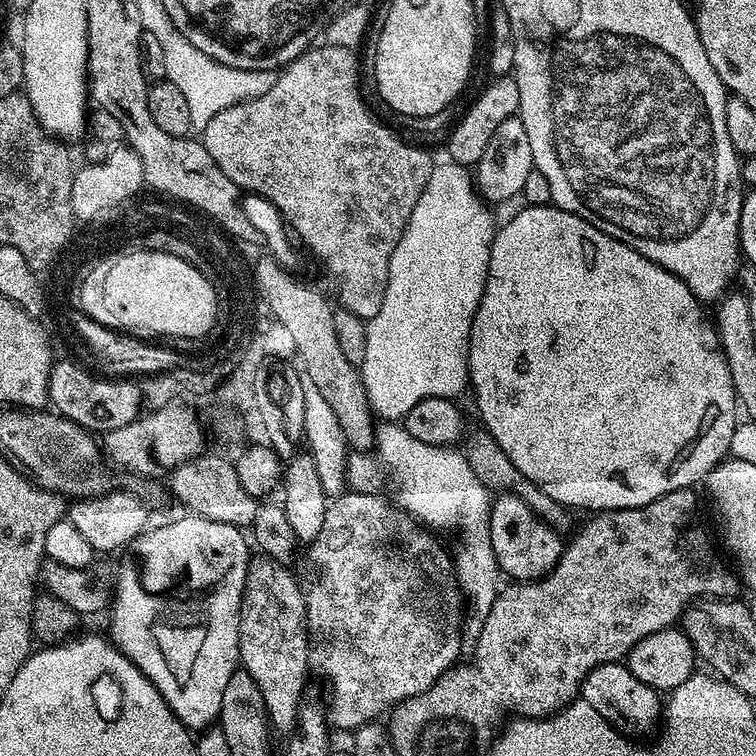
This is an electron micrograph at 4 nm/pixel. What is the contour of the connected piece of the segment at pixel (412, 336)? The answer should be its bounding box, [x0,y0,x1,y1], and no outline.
[359,162,498,422]

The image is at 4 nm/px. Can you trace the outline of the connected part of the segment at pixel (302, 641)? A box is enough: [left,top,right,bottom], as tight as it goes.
[239,556,310,735]

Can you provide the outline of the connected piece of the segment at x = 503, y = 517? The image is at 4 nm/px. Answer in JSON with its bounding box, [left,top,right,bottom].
[490,494,565,582]

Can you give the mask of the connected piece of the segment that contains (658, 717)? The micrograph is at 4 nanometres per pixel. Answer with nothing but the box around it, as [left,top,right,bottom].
[579,662,662,738]

